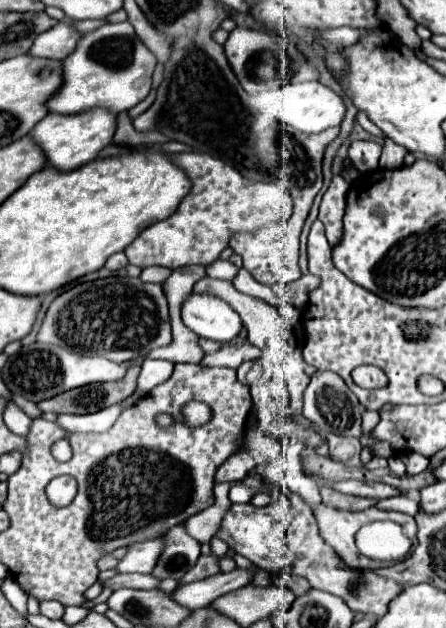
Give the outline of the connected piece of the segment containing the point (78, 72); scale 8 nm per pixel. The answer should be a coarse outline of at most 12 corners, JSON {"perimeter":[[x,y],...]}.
{"perimeter":[[129,22],[85,34],[49,112],[147,98],[155,54]]}

